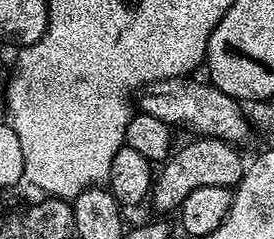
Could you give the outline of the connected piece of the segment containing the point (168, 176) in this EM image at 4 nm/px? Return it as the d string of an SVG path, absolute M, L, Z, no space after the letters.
M210 136L193 138L190 144L185 144L176 149L169 159L160 165L151 189L151 204L158 208L158 213L176 213L187 194L199 190L203 186L220 183L224 188L232 189L241 183L241 175L247 167L246 161L241 161L238 149L228 144L225 140L216 140Z

